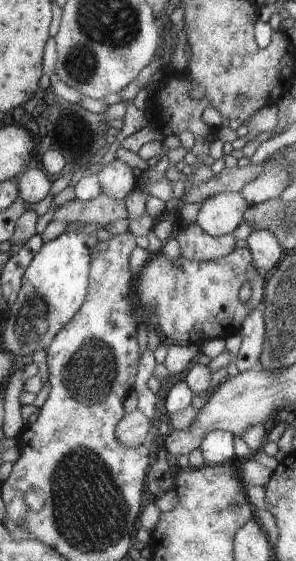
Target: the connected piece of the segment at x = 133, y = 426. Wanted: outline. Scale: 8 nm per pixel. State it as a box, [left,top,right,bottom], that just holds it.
[116,410,152,448]

